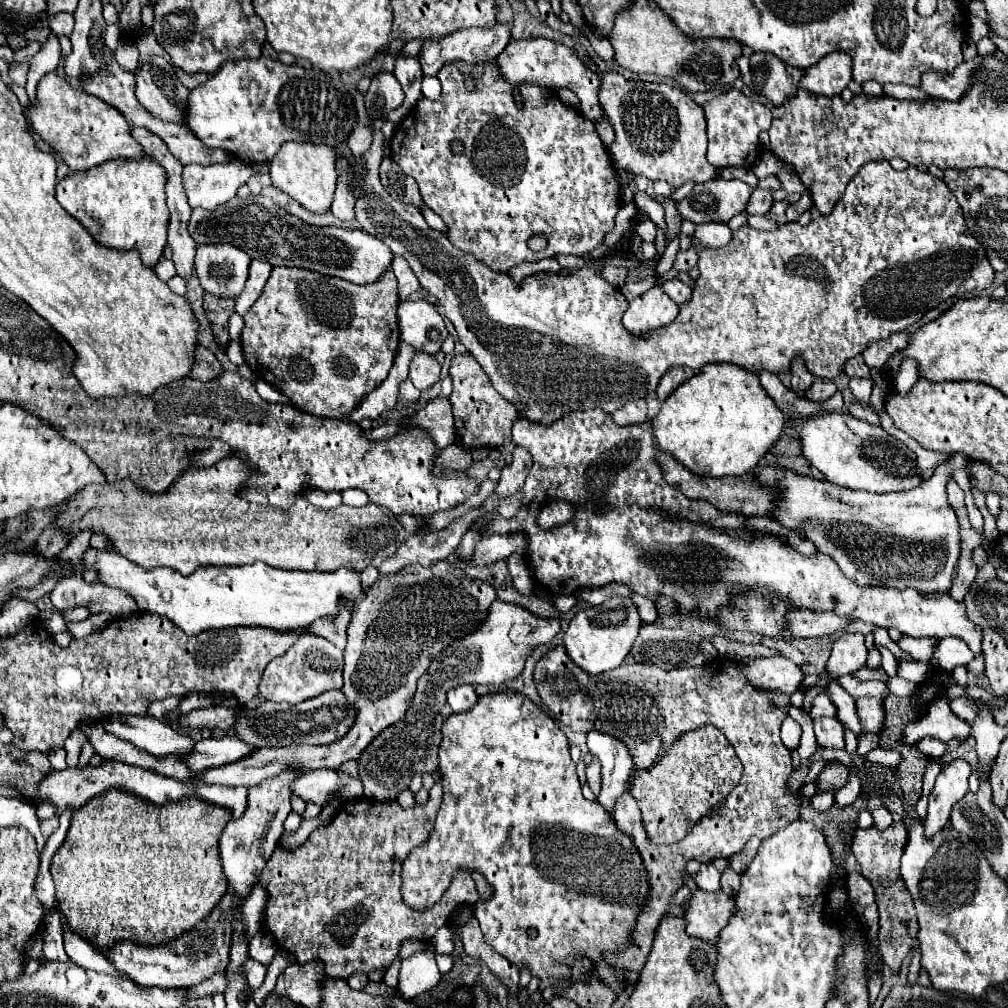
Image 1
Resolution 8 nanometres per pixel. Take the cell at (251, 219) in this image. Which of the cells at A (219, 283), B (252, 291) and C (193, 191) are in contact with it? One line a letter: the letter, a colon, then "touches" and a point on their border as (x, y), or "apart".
A: touches (228, 243)
B: touches (263, 260)
C: touches (213, 208)

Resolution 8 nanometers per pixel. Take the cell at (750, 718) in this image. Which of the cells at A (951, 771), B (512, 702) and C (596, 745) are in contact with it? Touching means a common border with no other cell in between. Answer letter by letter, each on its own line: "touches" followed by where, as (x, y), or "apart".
A: apart
B: touches (646, 873)
C: touches (627, 752)

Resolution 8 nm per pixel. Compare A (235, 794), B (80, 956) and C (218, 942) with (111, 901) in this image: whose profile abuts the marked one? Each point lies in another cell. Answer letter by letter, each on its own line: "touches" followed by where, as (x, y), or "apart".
A: touches (216, 804)
B: touches (76, 932)
C: touches (172, 938)

